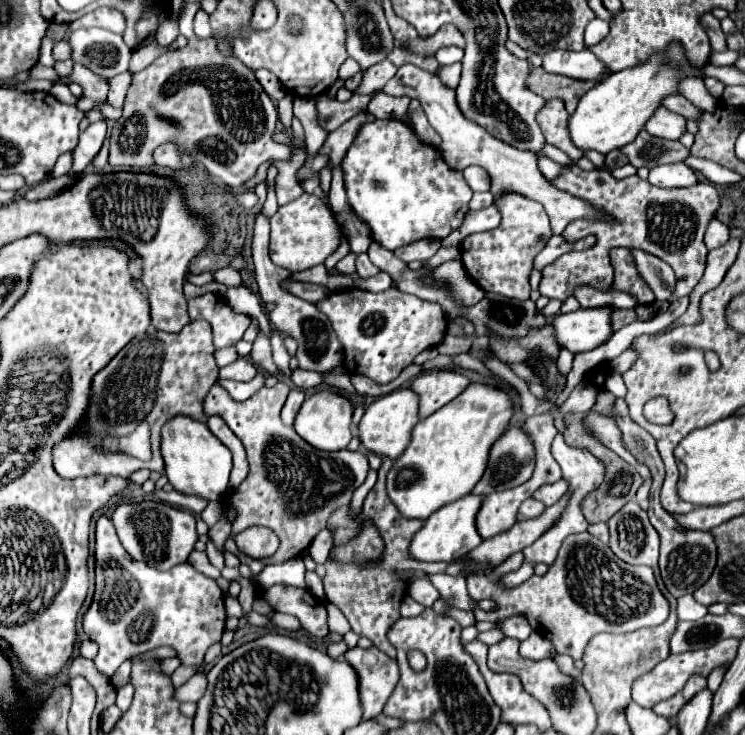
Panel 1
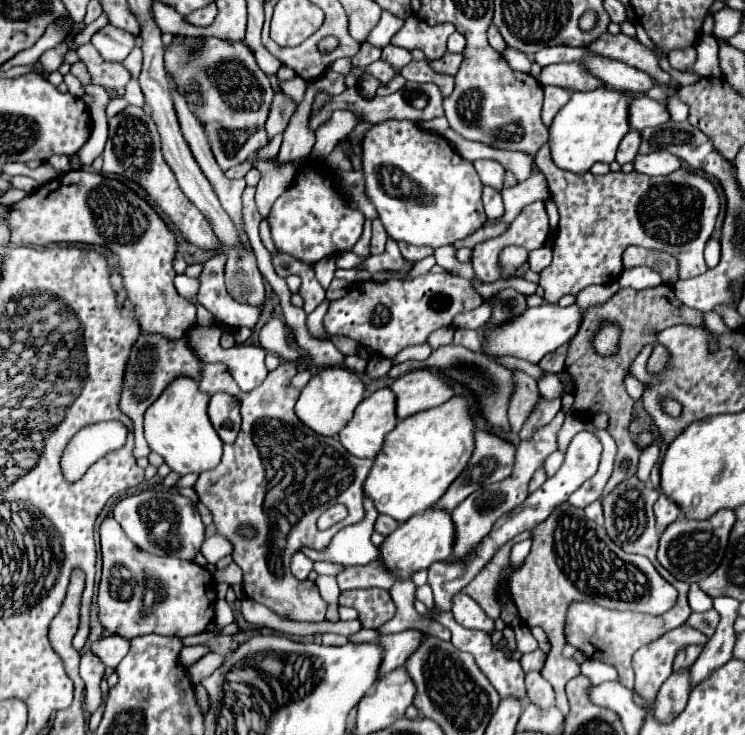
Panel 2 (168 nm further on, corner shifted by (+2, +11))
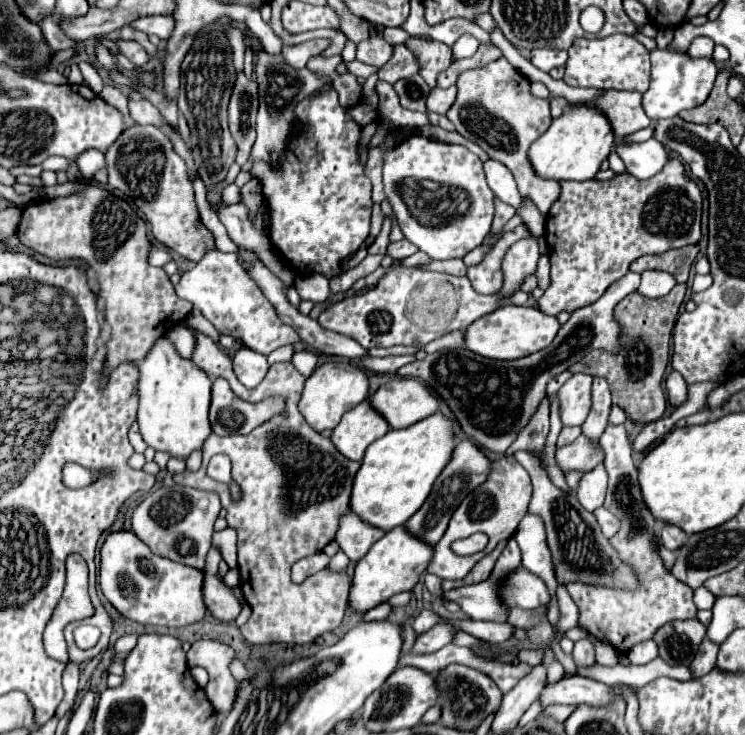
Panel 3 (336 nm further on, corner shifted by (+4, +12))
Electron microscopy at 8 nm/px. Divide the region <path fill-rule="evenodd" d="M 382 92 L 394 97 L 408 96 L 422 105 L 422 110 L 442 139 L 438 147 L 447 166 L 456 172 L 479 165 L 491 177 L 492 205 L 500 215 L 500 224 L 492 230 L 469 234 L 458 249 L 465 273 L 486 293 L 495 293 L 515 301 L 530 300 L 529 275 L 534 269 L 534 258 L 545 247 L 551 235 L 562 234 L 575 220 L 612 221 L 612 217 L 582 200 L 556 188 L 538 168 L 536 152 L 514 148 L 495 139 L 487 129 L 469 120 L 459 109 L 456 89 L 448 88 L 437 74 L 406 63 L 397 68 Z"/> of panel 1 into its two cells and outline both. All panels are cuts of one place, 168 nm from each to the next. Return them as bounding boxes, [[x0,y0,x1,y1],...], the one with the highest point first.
[[382,63,612,235],[458,192,553,301]]

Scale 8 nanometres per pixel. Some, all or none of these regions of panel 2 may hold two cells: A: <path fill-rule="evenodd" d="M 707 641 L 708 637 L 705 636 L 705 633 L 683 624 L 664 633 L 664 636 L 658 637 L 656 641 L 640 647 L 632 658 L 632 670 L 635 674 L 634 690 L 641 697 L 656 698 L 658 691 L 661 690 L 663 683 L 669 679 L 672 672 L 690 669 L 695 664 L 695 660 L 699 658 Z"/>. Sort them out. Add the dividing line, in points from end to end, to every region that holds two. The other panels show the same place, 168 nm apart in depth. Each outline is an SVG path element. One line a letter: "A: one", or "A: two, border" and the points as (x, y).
A: two, border (703, 645), (693, 643), (682, 647), (674, 656), (671, 664), (672, 671)

